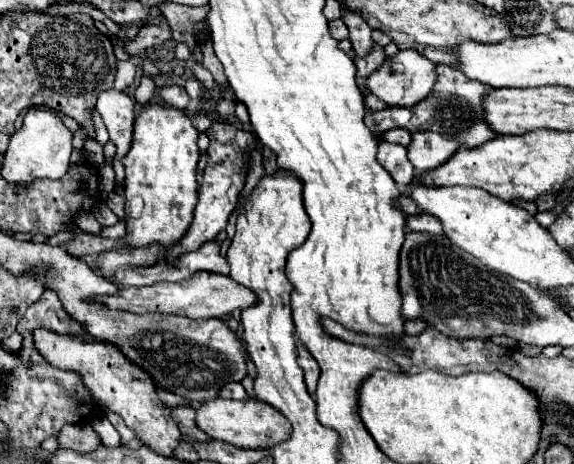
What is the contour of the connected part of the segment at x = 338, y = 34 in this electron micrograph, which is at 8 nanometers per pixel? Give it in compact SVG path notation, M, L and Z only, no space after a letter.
M334 19L334 21L330 21L330 35L334 37L334 39L346 39L348 37L348 27L346 27L346 23L344 23L344 19Z

